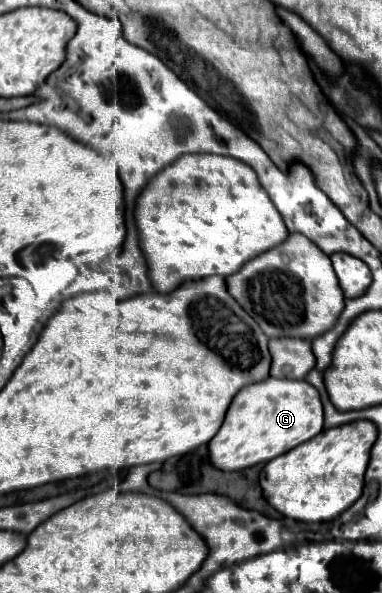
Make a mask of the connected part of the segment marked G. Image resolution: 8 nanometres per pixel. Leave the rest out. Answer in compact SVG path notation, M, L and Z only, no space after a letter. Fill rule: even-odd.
M269 377L243 387L235 395L219 433L209 443L209 457L211 463L223 471L241 471L257 463L267 463L313 439L321 431L323 405L319 391L303 379Z

